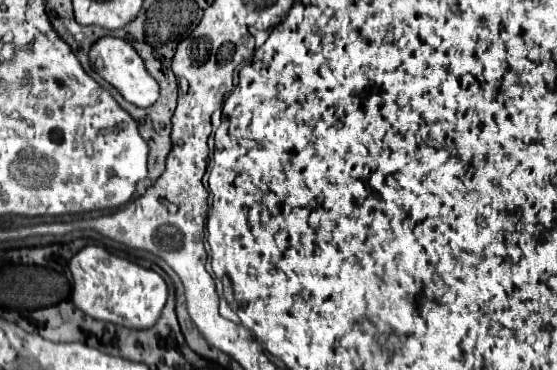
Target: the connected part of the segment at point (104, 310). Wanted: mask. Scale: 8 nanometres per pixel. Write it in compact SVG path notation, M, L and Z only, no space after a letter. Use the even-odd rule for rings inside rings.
M88 244L84 246L83 250L74 254L68 267L72 274L72 294L70 294L72 302L86 316L92 316L92 318L104 320L104 322L114 322L114 324L134 328L134 330L152 328L160 320L162 310L166 306L166 300L168 300L168 286L166 286L164 278L160 274L156 274L154 270L138 266L124 255L117 255L104 246L96 244Z

